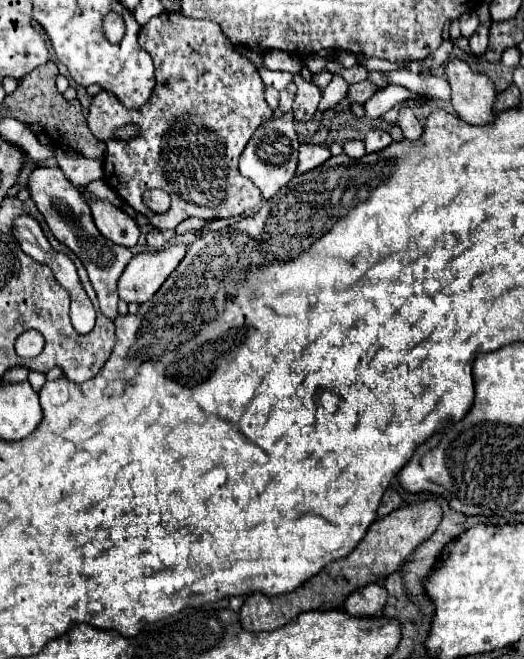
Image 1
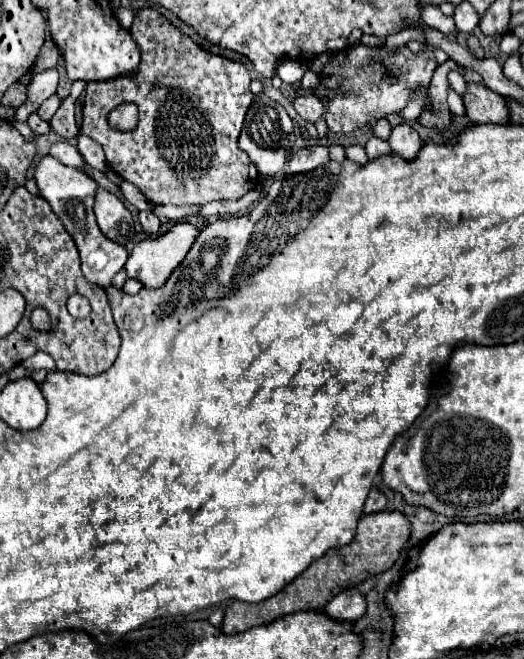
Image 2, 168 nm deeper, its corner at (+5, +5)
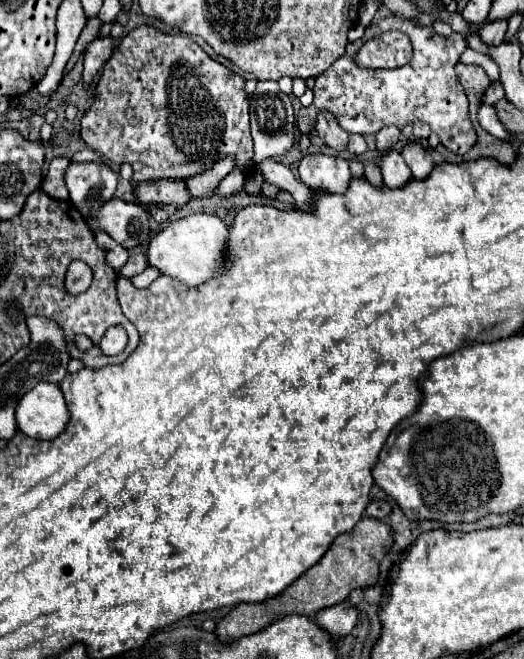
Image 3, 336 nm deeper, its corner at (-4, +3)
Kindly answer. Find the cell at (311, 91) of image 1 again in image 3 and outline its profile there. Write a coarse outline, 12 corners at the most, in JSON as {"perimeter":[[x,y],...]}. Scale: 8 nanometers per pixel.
{"perimeter":[[319,111],[317,135],[333,149],[343,151],[347,131],[327,111]]}

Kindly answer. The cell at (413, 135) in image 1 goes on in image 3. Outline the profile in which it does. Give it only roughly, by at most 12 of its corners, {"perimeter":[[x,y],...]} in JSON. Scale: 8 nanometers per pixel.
{"perimeter":[[407,143],[401,155],[415,179],[425,179],[435,167],[431,151]]}

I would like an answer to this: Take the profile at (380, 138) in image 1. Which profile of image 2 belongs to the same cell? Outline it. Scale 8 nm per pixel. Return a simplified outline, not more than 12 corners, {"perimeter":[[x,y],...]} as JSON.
{"perimeter":[[370,137],[366,153],[370,159],[392,153],[388,141]]}

